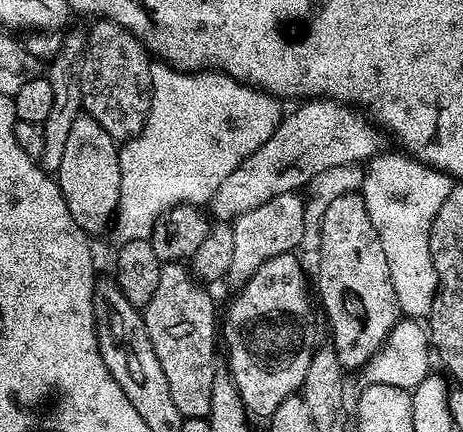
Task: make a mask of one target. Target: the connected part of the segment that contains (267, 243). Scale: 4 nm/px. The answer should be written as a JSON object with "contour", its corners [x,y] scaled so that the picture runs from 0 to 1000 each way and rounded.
{"contour":[[[646,447],[611,449],[575,463],[575,472],[557,472],[557,481],[540,481],[540,491],[516,495],[505,507],[499,516],[505,537],[505,604],[492,623],[495,655],[527,655],[566,611],[575,611],[575,602],[624,586],[648,563],[652,528],[661,519],[657,472],[659,461]]]}

